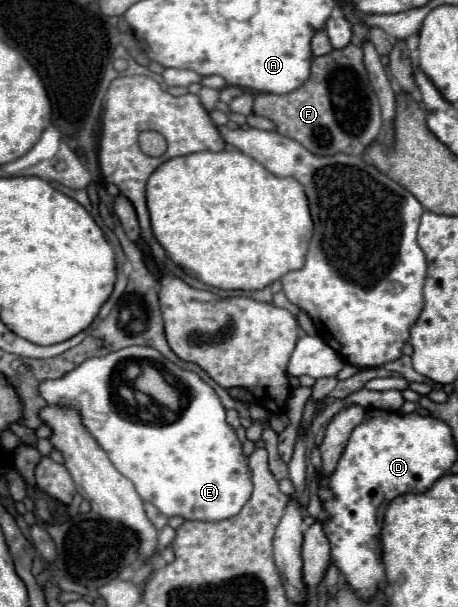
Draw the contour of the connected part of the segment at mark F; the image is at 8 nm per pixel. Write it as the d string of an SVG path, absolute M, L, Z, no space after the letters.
M346 45L344 49L334 49L328 55L320 55L312 59L310 79L292 93L274 95L274 93L252 93L254 95L254 113L262 115L276 123L276 131L290 139L302 143L308 151L316 155L362 155L364 149L380 135L382 129L382 113L378 105L378 97L368 81L366 67L362 63L362 49L358 45Z

